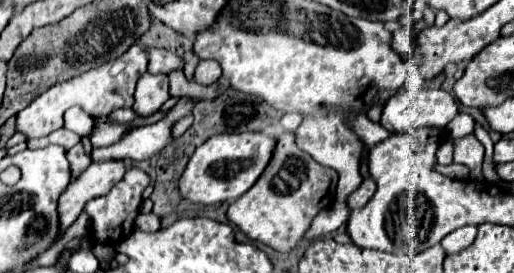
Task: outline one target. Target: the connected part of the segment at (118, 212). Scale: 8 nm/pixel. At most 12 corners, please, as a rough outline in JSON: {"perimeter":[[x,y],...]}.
{"perimeter":[[129,168],[91,198],[91,238],[117,244],[133,230],[149,176]]}

